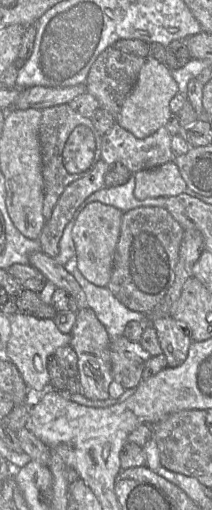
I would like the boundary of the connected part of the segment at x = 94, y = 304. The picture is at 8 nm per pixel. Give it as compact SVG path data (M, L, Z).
M76 257L71 258L64 267L80 284L86 295L88 307L105 327L109 339L122 336L126 324L130 321L146 323L146 314L127 308L115 298L108 287L96 286L86 280L78 269Z

